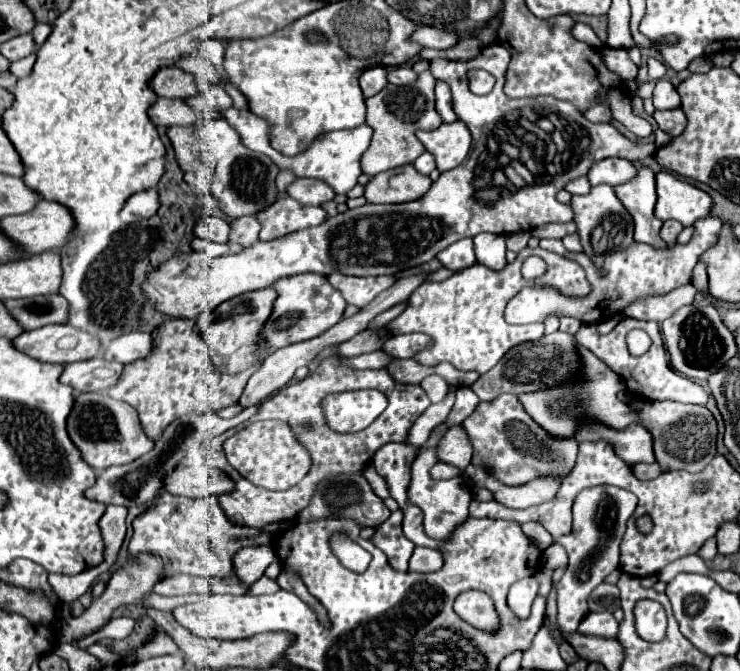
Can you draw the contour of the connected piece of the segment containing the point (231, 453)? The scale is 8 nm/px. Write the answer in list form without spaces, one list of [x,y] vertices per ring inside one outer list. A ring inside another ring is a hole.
[[[278,420],[248,424],[246,428],[242,428],[240,432],[236,432],[232,438],[224,442],[224,452],[230,466],[236,468],[244,478],[248,479],[248,482],[272,491],[286,490],[292,484],[296,485],[304,478],[311,466],[308,451],[294,440],[290,426]],[[256,470],[260,472],[256,474]]]

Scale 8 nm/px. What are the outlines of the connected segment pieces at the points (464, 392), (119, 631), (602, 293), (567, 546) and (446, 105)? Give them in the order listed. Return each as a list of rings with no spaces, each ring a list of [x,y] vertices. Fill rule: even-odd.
[[[462,386],[458,392],[456,392],[456,402],[454,402],[454,408],[452,412],[448,414],[448,418],[442,422],[442,426],[450,428],[450,426],[456,426],[456,424],[462,424],[464,418],[468,418],[476,404],[480,402],[478,396],[474,396],[474,392],[468,388],[468,386]]]
[[[119,617],[111,619],[97,632],[80,639],[76,646],[85,650],[88,646],[102,639],[120,640],[127,637],[133,630],[135,619],[130,617]]]
[[[710,212],[694,222],[694,236],[688,244],[684,244],[684,246],[674,244],[668,250],[656,250],[648,244],[632,242],[626,250],[614,252],[612,256],[608,256],[604,260],[602,268],[598,268],[584,252],[576,252],[574,256],[570,256],[570,260],[578,262],[584,268],[586,280],[590,282],[592,290],[584,298],[574,298],[574,318],[580,318],[580,322],[584,322],[584,324],[602,322],[610,314],[616,314],[624,306],[628,306],[634,298],[640,298],[646,294],[666,294],[674,286],[692,282],[692,268],[696,266],[698,256],[702,254],[702,250],[706,250],[706,248],[710,248],[710,244],[714,244],[714,238],[718,238],[720,228],[722,228],[722,222],[718,220],[718,216],[714,216]]]
[[[594,486],[594,488],[586,488],[582,490],[576,500],[574,500],[574,524],[572,524],[572,532],[566,536],[560,536],[554,540],[554,544],[562,544],[564,550],[568,552],[570,564],[562,576],[562,580],[558,582],[557,592],[557,628],[560,637],[565,641],[564,634],[576,632],[581,620],[589,613],[588,596],[592,594],[592,590],[612,572],[618,568],[618,546],[622,540],[622,534],[626,530],[626,522],[632,516],[634,508],[636,508],[638,498],[632,492],[626,492],[624,488],[618,486]]]
[[[436,82],[436,112],[440,114],[442,122],[450,124],[456,122],[456,114],[452,110],[452,98],[450,98],[450,88],[446,88],[444,82]]]

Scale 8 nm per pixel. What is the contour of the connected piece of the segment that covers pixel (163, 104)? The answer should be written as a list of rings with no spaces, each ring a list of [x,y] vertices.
[[[156,98],[148,108],[148,116],[156,126],[188,126],[196,120],[194,110],[184,100]]]

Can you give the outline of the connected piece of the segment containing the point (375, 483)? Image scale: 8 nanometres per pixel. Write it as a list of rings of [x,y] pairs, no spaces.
[[[368,464],[368,466],[364,468],[364,476],[368,478],[368,482],[370,482],[370,486],[372,486],[372,490],[374,490],[376,496],[380,496],[380,498],[388,498],[388,496],[390,496],[388,482],[386,482],[386,478],[382,478],[382,476],[376,472],[374,464]]]

